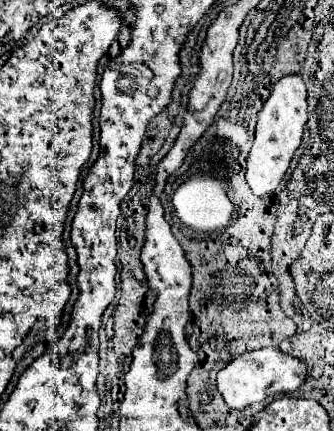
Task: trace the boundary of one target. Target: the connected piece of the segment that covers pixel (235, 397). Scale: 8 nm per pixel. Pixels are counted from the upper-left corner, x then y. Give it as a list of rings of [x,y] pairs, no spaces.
[[[264,347],[258,351],[246,351],[244,355],[232,359],[224,369],[220,369],[216,385],[224,401],[232,409],[244,409],[252,403],[264,401],[272,395],[294,393],[306,379],[306,363],[298,357],[286,355],[276,347]]]

